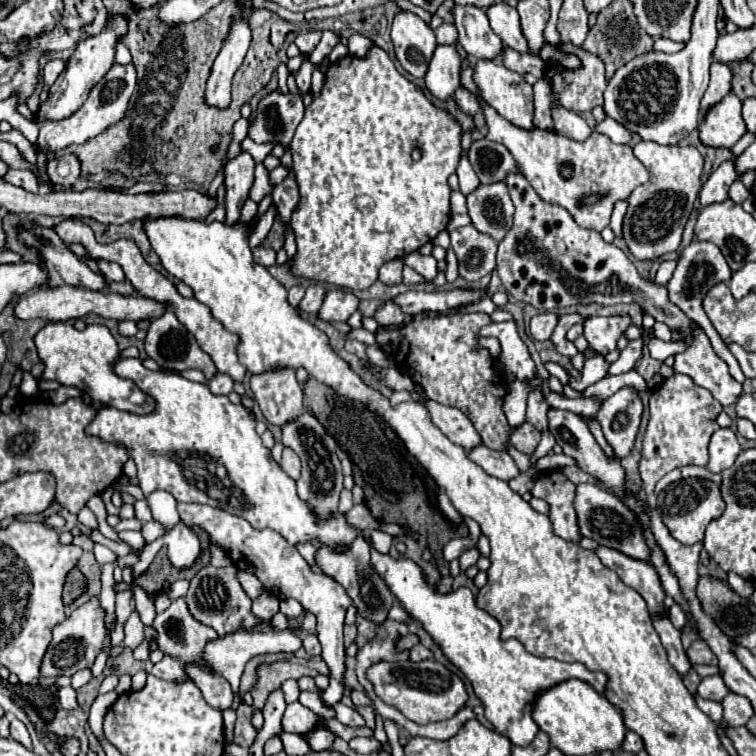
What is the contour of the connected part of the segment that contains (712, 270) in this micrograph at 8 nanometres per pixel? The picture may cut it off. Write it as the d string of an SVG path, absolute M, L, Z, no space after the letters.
M691 242L687 248L681 250L679 254L679 260L677 260L677 268L675 268L675 274L669 282L669 298L673 304L677 304L691 320L695 320L699 324L699 328L707 334L707 338L711 340L711 346L715 350L715 354L719 354L719 358L723 358L729 366L729 372L731 376L737 380L737 382L743 382L745 376L735 360L735 356L727 350L725 342L719 338L717 330L711 326L711 320L707 318L705 310L703 310L703 298L707 296L707 290L711 290L711 286L719 284L719 282L729 282L731 278L731 270L721 254L721 250L713 244L713 242Z

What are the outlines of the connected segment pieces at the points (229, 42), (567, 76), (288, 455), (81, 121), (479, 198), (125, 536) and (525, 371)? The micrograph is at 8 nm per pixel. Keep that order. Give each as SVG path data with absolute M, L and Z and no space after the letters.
M245 20L233 22L223 48L211 68L211 76L207 80L207 90L205 90L205 104L215 106L215 108L227 108L231 104L231 78L235 70L241 66L247 48L251 44L251 30Z
M561 44L559 46L563 52L567 54L577 54L583 62L581 68L577 70L565 70L557 64L549 64L547 66L547 80L551 82L551 88L553 88L553 100L561 102L567 110L571 112L583 112L583 110L593 110L595 106L601 106L603 104L603 92L605 92L605 86L607 86L607 80L605 80L605 64L603 60L599 60L597 56L585 52L583 48L577 48L573 44Z
M283 448L281 468L283 468L293 480L297 480L297 478L301 476L301 462L299 462L299 456L297 456L291 448Z
M113 64L111 70L93 86L93 90L89 92L89 98L85 100L85 104L75 114L63 118L63 120L47 120L47 122L39 124L41 132L39 132L37 146L43 152L47 152L47 148L57 152L57 150L67 148L71 144L83 144L89 138L107 130L107 126L121 122L123 114L127 112L127 104L129 104L133 90L135 90L135 84L137 84L137 80L135 80L135 66L133 64L127 64L127 66Z
M505 182L479 186L473 194L467 196L467 208L473 226L479 232L491 236L495 242L501 242L507 230L511 230L511 218L515 208Z
M119 532L119 538L135 550L141 550L145 546L145 538L141 536L141 532Z
M499 322L499 324L487 324L479 330L481 336L495 336L501 342L503 354L501 354L501 364L505 366L507 372L515 374L517 380L521 382L529 382L533 378L537 378L537 368L535 362L531 360L527 346L523 344L523 340L517 334L515 322Z

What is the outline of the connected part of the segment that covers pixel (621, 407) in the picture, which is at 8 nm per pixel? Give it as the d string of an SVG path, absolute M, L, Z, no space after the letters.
M621 388L603 402L597 414L597 422L601 426L605 440L613 446L615 456L623 458L631 452L641 412L643 402L639 400L633 388Z

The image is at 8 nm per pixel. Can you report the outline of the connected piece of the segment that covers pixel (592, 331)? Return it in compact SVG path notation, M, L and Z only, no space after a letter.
M615 314L615 316L589 316L583 320L589 346L593 346L599 354L607 354L615 350L619 336L631 326L629 314Z

